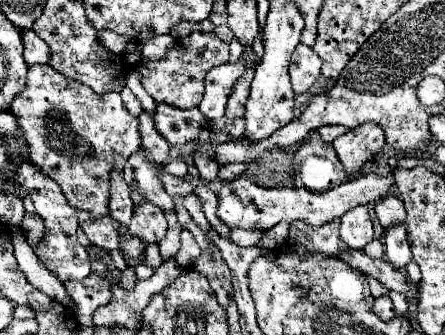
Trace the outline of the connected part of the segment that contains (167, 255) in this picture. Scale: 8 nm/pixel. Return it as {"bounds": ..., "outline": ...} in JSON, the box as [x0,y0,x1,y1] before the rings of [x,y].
{"bounds":[158,211,182,261],"outline":[[[164,211],[164,215],[168,219],[168,233],[166,233],[166,237],[158,245],[160,245],[162,259],[168,261],[168,259],[174,259],[178,249],[180,249],[180,231],[182,231],[182,227],[180,227],[174,211]]]}

